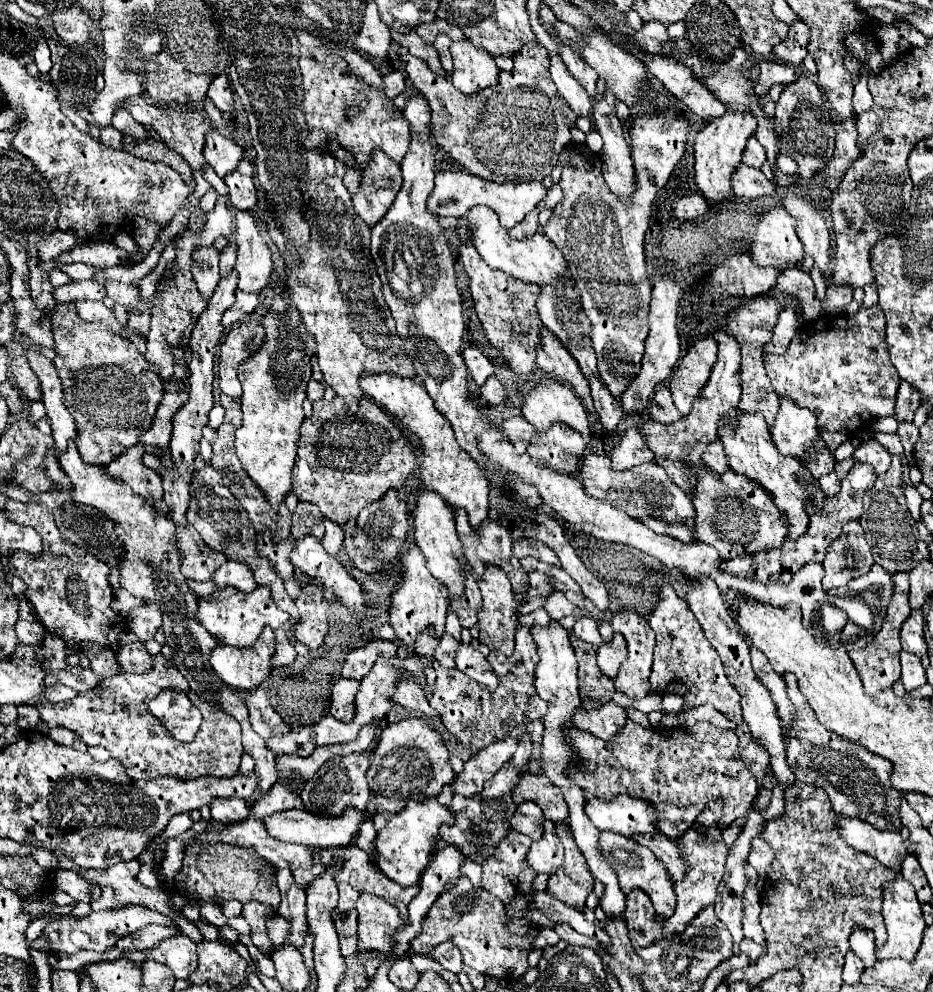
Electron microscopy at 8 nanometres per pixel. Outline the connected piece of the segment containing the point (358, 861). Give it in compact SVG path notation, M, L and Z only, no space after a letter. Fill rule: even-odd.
M358 846L320 850L320 858L322 858L324 866L330 866L334 856L338 856L342 862L340 872L336 874L336 882L348 882L354 890L370 890L372 894L384 898L392 906L404 904L396 910L400 912L400 918L406 924L406 908L408 908L406 904L410 904L410 900L416 896L418 886L402 888L402 886L394 884L392 880L388 880L384 874L378 872L376 866L370 864L370 856L364 850L360 850Z

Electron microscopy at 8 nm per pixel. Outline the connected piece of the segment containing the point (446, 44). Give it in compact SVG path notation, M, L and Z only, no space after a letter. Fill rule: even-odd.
M440 34L438 38L436 38L436 42L434 42L434 48L438 50L438 54L440 54L440 62L442 62L442 66L444 66L444 70L450 74L452 72L452 56L450 56L450 38L446 36L446 34Z

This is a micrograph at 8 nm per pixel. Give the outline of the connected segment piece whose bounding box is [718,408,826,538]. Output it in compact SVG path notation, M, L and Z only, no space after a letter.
M738 408L734 412L736 412L734 424L724 420L718 426L718 438L724 444L728 466L738 474L744 474L744 476L756 480L762 488L766 488L772 494L776 506L784 512L784 516L790 522L788 538L802 536L808 528L806 506L816 504L818 508L822 508L826 494L822 492L818 480L810 474L810 470L800 460L794 460L792 456L784 456L778 452L776 444L770 438L768 424L760 412L748 414L748 412L738 412Z

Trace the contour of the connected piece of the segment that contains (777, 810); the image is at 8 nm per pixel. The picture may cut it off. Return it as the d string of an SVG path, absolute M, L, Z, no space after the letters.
M772 784L772 798L770 798L770 804L762 810L762 820L766 820L766 822L776 820L778 816L782 816L782 812L784 812L782 788L778 784Z

